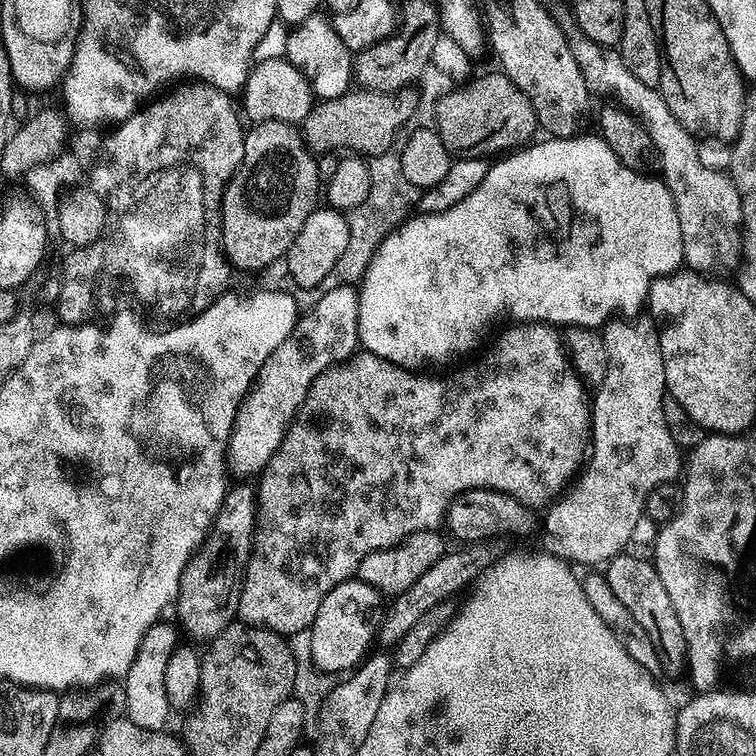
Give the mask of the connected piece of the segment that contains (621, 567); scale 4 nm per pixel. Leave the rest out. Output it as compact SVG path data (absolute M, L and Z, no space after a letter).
M616 554L607 561L603 569L603 576L614 590L614 595L634 614L635 621L646 630L650 641L656 647L657 654L661 658L663 667L668 672L676 672L685 667L685 655L687 652L686 638L683 636L682 625L674 612L674 605L669 594L658 576L653 561L640 556L628 556L629 554Z

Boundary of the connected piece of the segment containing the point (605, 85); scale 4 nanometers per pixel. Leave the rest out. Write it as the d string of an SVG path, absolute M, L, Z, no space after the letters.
M580 38L571 45L574 58L577 60L577 66L581 68L585 82L589 89L600 92L609 92L610 95L616 96L615 103L621 108L628 109L641 124L644 125L645 131L648 132L648 138L651 147L656 148L660 155L660 172L664 185L667 186L668 192L672 196L672 201L676 207L678 216L678 226L682 226L682 234L678 238L678 244L684 247L684 260L689 269L695 270L701 274L724 274L739 269L742 264L742 221L740 219L740 192L737 191L732 177L728 174L719 172L716 168L711 168L708 164L700 161L700 152L696 149L697 141L693 133L684 129L678 118L666 106L664 95L657 89L650 86L642 86L630 70L620 61L619 55L610 53L611 51L602 50L601 45L591 44L589 40Z

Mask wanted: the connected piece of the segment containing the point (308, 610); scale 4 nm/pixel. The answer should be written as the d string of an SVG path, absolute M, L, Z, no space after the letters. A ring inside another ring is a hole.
M524 322L519 325L520 328L516 332L516 336L508 336L504 340L504 348L496 348L493 352L485 354L481 360L476 360L473 364L468 364L465 368L460 368L457 372L452 373L450 376L444 376L439 380L438 377L420 376L419 374L410 371L407 368L386 362L382 358L378 358L372 352L365 352L363 350L357 351L355 355L349 357L348 360L341 364L335 364L331 368L325 370L320 376L314 380L310 386L310 390L306 394L306 398L302 402L302 406L296 411L296 417L292 419L292 425L288 427L288 432L282 438L282 442L278 446L278 450L270 458L270 462L264 467L263 472L259 473L258 481L258 529L257 536L252 539L252 555L248 558L248 568L244 572L244 578L240 586L240 601L236 607L236 615L243 623L252 625L256 628L267 628L270 631L280 633L285 638L292 638L295 632L307 633L311 629L314 618L318 614L318 606L322 606L322 598L326 598L326 594L330 594L330 590L334 590L334 586L338 586L344 580L351 580L356 576L358 566L362 562L362 558L366 558L366 554L374 554L374 550L382 550L394 546L398 542L405 540L410 534L415 532L427 532L429 530L436 530L441 527L442 521L445 519L445 511L449 502L454 499L459 492L469 491L471 488L489 488L490 491L504 492L506 495L512 496L514 499L520 501L525 506L531 504L540 504L547 498L551 492L559 493L565 487L564 482L573 474L577 473L578 467L575 468L586 452L586 433L590 428L590 404L586 399L584 400L585 385L579 375L570 367L569 361L566 359L565 349L560 349L560 340L562 344L562 336L556 332L557 329L551 324L541 324L539 322ZM448 388L460 388L460 396L464 396L464 414L460 418L456 418L456 422L450 424L430 424L430 422L422 422L422 420L430 420L430 418L422 418L422 416L438 416L438 410L444 406L444 402L448 400Z

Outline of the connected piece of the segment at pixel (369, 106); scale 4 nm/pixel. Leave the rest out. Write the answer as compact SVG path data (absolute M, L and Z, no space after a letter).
M410 86L397 92L374 92L369 89L350 90L334 99L317 101L300 123L301 141L313 155L319 156L336 148L348 148L363 157L389 153L398 130L410 122L417 108L419 93Z

